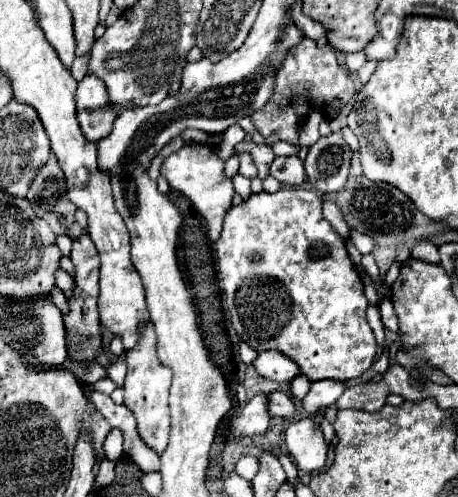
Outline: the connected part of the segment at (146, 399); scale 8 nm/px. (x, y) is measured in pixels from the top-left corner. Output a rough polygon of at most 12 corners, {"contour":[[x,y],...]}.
{"contour":[[153,325],[127,357],[127,407],[139,437],[161,455],[169,443],[171,371]]}

